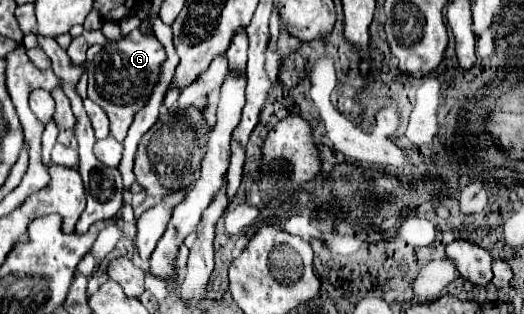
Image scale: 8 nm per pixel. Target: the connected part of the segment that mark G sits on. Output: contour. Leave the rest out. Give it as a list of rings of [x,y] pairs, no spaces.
[[[138,28],[132,30],[128,36],[124,36],[118,42],[108,42],[102,52],[94,56],[92,62],[88,62],[86,74],[88,74],[88,98],[94,100],[110,118],[110,134],[122,142],[126,138],[126,132],[132,124],[132,116],[136,110],[140,110],[160,72],[160,64],[166,58],[166,52],[156,36],[146,36]]]

